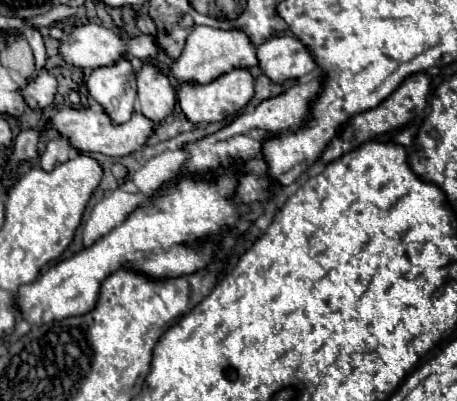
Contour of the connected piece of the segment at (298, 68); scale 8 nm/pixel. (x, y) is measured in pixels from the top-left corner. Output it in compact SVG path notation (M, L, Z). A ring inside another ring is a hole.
M282 34L266 40L256 48L260 70L276 84L284 80L298 80L316 70L316 62L308 48L294 36Z

